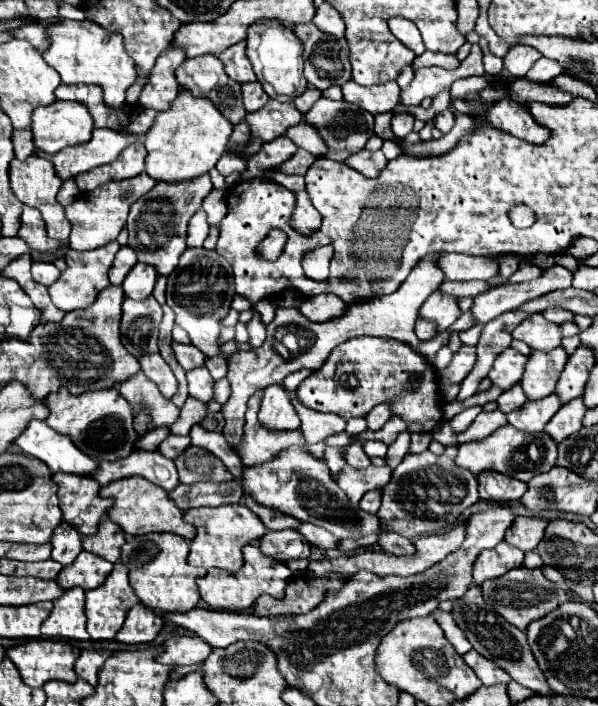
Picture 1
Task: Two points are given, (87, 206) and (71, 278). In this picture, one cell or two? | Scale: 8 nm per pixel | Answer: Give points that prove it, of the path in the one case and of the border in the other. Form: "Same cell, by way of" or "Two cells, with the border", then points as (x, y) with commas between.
Two cells, with the border (68, 249), (81, 253), (89, 250), (96, 250), (97, 248), (101, 248), (101, 246), (105, 246), (105, 244), (108, 244), (109, 242), (116, 241)

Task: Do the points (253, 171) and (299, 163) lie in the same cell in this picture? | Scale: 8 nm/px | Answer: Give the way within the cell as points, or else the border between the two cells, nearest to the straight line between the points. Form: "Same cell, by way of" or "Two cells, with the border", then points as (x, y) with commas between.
Two cells, with the border (276, 170), (277, 166), (284, 164), (286, 161), (289, 161), (291, 159), (291, 156), (294, 156), (295, 152), (297, 152), (298, 149)

